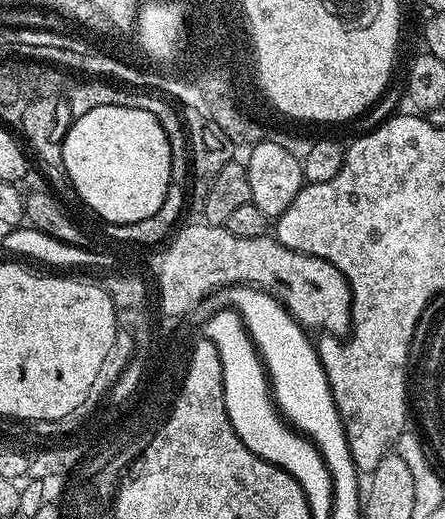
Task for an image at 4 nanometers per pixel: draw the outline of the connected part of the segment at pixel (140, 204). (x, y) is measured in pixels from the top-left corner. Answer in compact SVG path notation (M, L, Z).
M98 106L93 107L89 112L88 117L82 118L82 122L78 123L74 120L70 129L66 131L65 137L62 140L62 155L64 159L64 167L67 169L67 174L70 176L70 183L77 186L79 199L83 206L91 209L98 217L103 217L104 222L111 225L132 224L138 220L148 219L149 216L156 215L162 206L167 204L166 196L172 188L171 169L173 167L173 155L170 153L168 135L165 134L164 127L157 121L156 115L150 114L144 110L134 110L132 107L124 106Z

